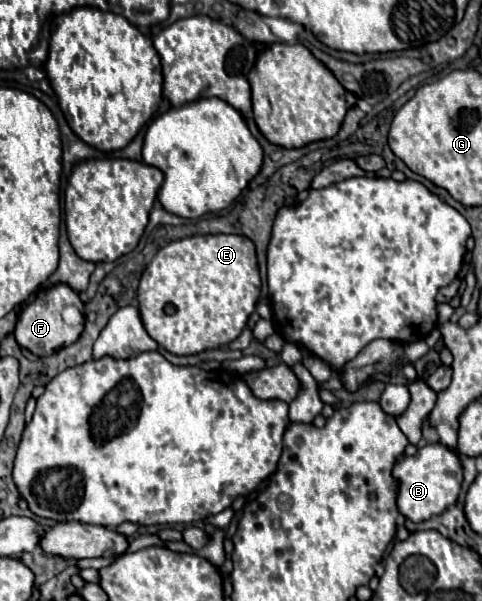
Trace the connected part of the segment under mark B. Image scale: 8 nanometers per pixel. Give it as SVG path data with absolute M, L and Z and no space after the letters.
M441 443L425 445L417 449L411 457L401 457L393 467L393 479L397 481L397 509L407 519L419 523L431 519L433 515L443 513L457 501L463 469L457 459L457 453Z

